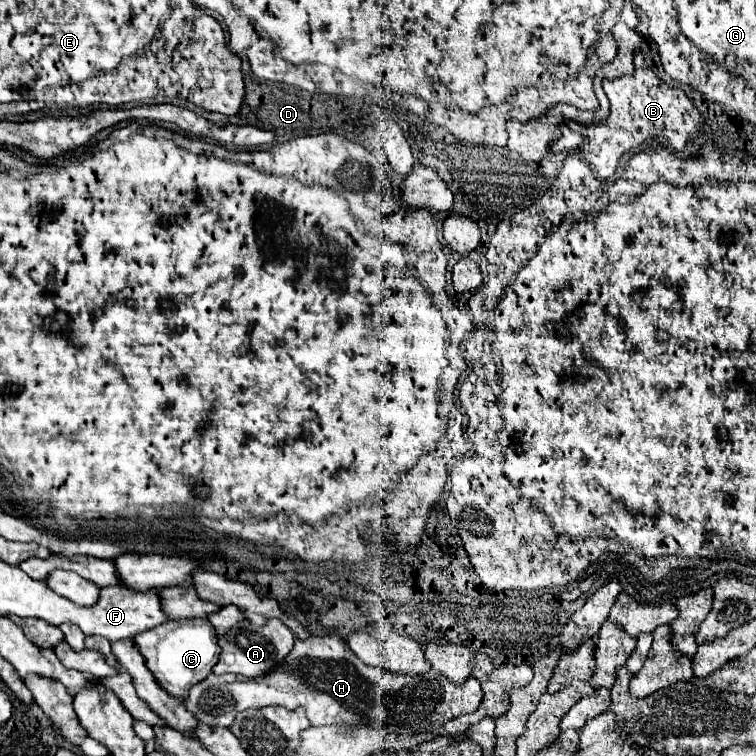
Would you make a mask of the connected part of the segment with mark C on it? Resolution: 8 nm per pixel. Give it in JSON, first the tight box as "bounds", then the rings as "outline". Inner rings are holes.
{"bounds":[136,619,220,699],"outline":[[[180,619],[180,621],[166,621],[150,631],[144,631],[136,635],[136,645],[140,647],[146,665],[170,691],[170,695],[184,699],[186,691],[206,679],[212,673],[212,667],[218,663],[220,657],[220,647],[218,647],[218,637],[214,627],[210,625],[208,619]]]}

